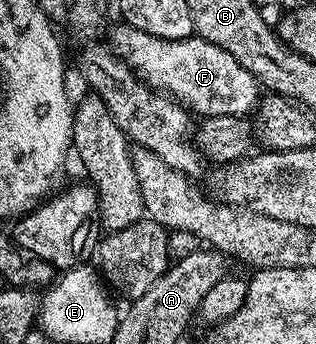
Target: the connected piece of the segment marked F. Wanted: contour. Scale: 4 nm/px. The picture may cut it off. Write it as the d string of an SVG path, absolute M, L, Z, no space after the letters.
M124 21L118 24L111 40L111 48L117 58L122 59L141 82L155 91L167 93L170 99L176 99L194 116L245 117L250 114L249 110L252 112L258 106L262 88L256 77L243 69L227 49L219 49L219 45L211 45L211 41L200 37L164 39L143 33L143 29L135 29Z

